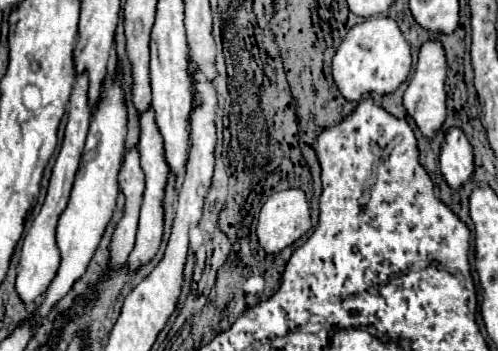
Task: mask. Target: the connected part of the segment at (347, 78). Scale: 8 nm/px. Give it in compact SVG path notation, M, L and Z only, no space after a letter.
M373 17L355 25L333 57L333 79L347 101L361 101L369 93L389 95L407 79L411 71L411 49L397 23L389 17Z

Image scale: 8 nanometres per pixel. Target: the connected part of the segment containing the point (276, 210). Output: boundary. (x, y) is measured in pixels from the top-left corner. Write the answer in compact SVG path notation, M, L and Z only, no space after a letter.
M301 189L273 193L259 213L257 239L267 253L279 253L311 229L309 203Z

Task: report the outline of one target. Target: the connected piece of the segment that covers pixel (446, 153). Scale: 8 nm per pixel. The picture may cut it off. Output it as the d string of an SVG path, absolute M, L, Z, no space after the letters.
M457 127L449 129L445 135L445 145L439 155L439 169L451 189L461 189L473 177L473 147L465 133Z

